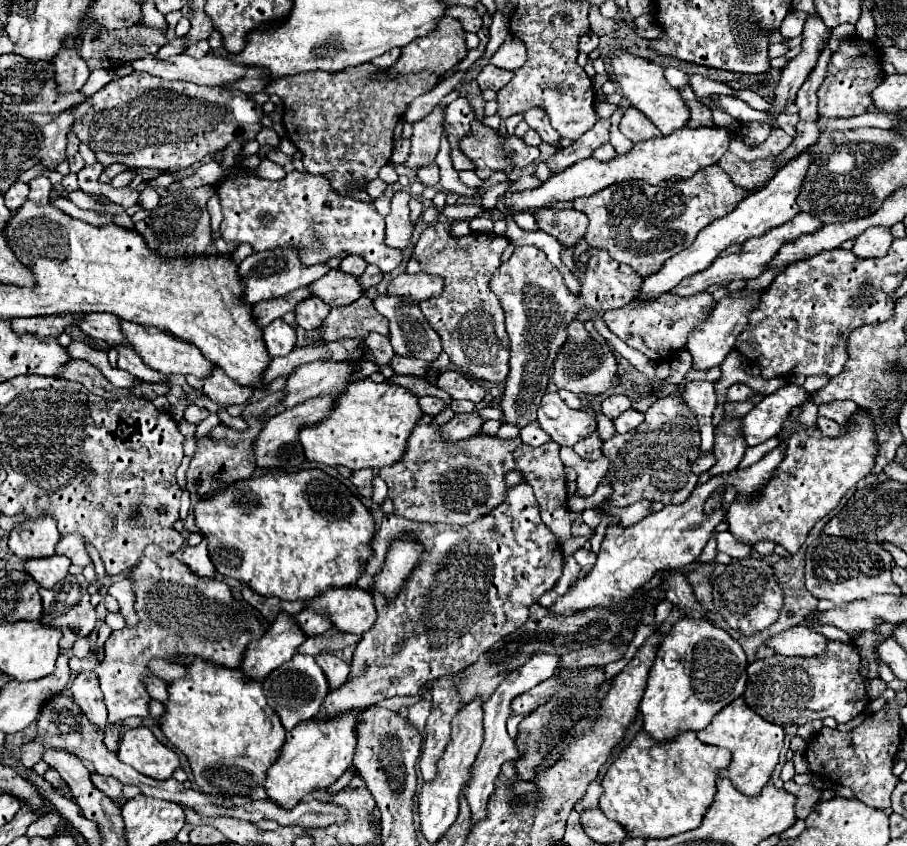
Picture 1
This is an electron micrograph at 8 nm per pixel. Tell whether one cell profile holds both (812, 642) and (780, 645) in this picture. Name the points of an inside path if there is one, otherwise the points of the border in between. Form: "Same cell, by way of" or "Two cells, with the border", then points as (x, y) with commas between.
Same cell, by way of (796, 640)

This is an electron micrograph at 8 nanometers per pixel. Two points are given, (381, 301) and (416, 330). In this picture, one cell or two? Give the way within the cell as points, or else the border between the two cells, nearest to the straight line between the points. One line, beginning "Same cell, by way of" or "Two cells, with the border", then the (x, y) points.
Same cell, by way of (400, 317)

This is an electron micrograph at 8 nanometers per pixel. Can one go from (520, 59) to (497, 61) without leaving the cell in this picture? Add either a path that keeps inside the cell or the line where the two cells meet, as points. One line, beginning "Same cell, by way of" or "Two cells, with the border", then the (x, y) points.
Same cell, by way of (508, 63)

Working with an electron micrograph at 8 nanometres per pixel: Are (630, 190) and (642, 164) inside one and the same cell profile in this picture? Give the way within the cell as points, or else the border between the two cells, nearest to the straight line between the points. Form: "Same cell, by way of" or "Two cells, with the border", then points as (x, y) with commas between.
Two cells, with the border (591, 195), (606, 187), (610, 187), (610, 185), (629, 180), (640, 180), (653, 186), (666, 181), (678, 181)

